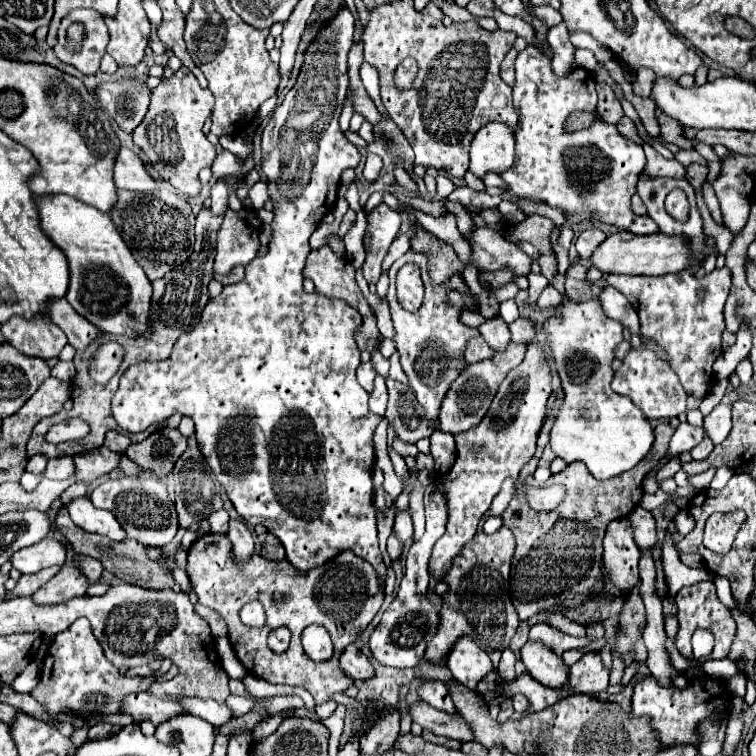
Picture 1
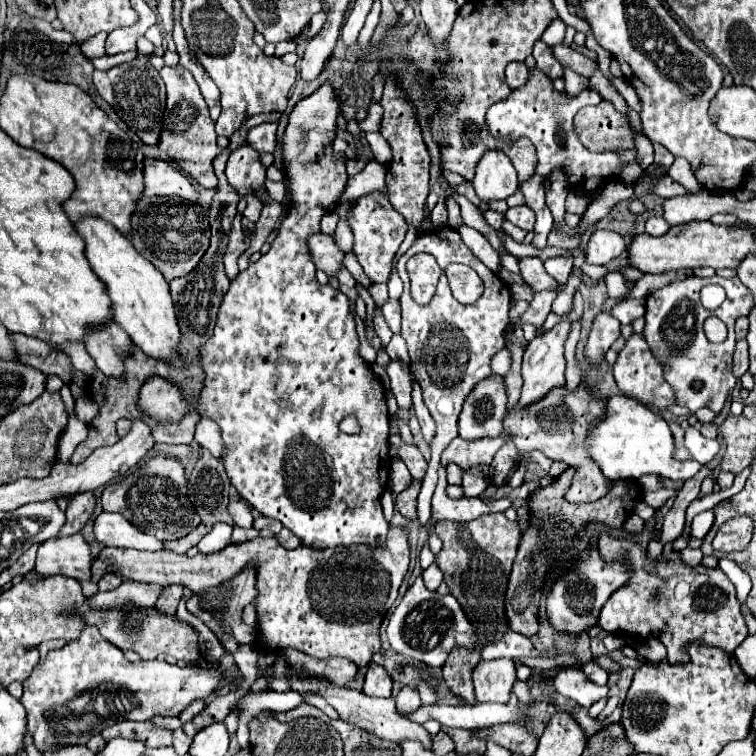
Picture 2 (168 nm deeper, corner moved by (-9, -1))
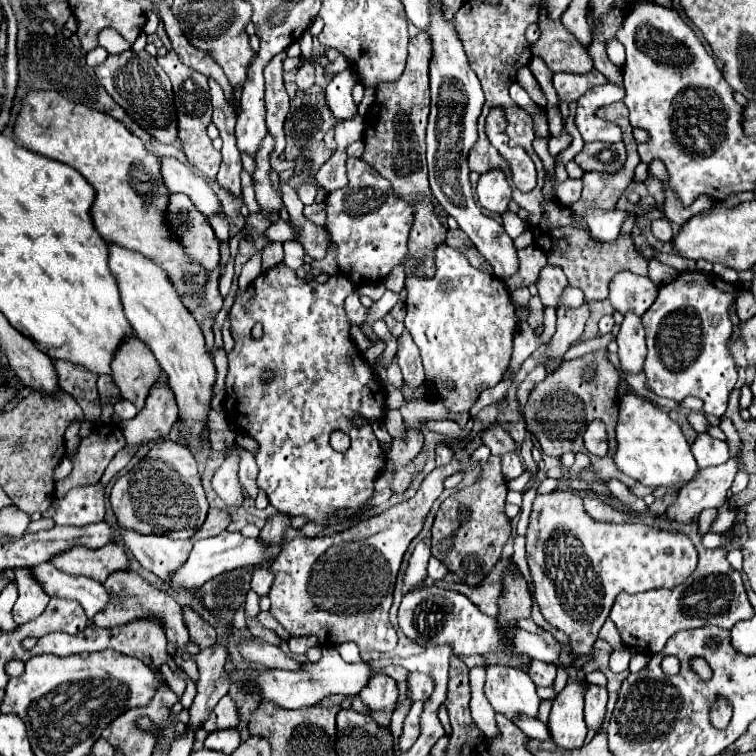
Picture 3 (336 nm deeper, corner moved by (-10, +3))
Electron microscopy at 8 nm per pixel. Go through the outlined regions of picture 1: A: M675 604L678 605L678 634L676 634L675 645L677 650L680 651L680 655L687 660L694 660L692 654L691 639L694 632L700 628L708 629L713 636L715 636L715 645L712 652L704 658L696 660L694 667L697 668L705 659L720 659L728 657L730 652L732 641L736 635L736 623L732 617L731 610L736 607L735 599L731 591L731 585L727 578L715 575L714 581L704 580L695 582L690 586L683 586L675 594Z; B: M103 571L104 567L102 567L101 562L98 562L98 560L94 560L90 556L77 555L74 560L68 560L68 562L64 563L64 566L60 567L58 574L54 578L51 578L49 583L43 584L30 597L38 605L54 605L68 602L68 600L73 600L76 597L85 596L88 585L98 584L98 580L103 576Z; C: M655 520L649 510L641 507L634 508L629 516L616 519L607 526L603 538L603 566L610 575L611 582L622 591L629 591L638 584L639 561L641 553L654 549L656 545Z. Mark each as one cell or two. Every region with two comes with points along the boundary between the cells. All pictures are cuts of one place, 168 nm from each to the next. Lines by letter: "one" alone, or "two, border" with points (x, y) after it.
A: two, border (714, 581), (713, 584), (716, 588), (717, 597), (730, 610)
B: two, border (76, 558), (78, 568), (90, 583)
C: two, border (627, 517), (632, 529), (633, 539), (642, 551)

